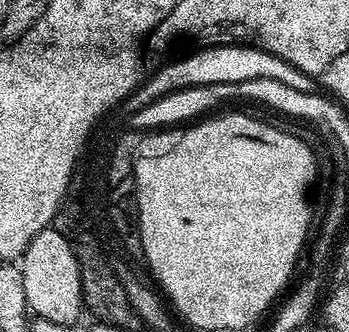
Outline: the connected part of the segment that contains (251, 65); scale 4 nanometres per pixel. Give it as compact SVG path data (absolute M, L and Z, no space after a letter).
M220 44L207 45L180 60L176 60L165 68L160 68L152 77L145 79L140 87L133 90L131 97L139 98L141 105L152 104L163 100L186 88L208 87L211 84L237 84L238 82L254 80L270 80L282 82L283 85L312 93L317 91L318 82L313 76L305 74L284 59L263 51L255 45Z

